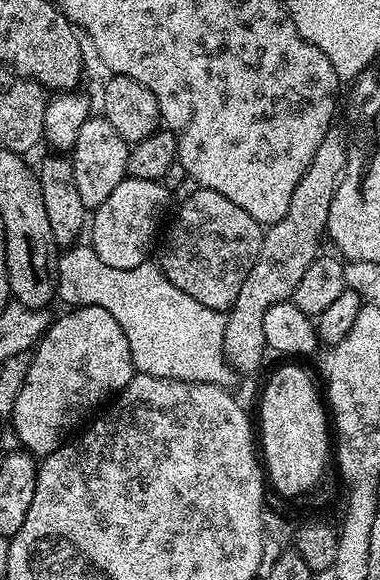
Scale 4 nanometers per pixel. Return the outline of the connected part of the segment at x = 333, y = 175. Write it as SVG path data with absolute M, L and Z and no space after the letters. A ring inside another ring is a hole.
M331 128L327 136L323 136L323 144L315 151L315 156L303 172L303 180L295 184L295 193L291 195L291 204L287 207L287 216L283 220L272 223L261 235L259 260L247 272L247 280L243 280L243 288L239 288L239 296L235 296L233 309L228 311L225 332L225 359L238 375L253 374L261 366L267 355L265 337L263 336L263 318L267 308L273 304L287 302L292 299L295 288L299 288L299 280L303 280L303 272L318 258L321 238L326 237L327 216L331 208L331 200L345 175L345 165L349 155L347 134L338 128Z

